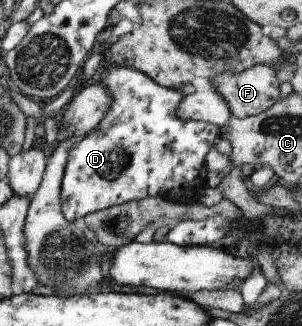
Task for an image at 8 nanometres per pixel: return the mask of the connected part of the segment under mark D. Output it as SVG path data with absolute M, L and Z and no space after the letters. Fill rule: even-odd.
M106 59L99 73L106 72L108 75L103 80L99 78L99 81L111 91L113 104L102 121L69 151L61 183L61 210L64 217L68 221L83 219L86 214L148 196L162 196L176 202L196 197L198 201L206 189L204 181L208 170L204 159L218 142L223 129L202 120L184 121L176 117L175 109L184 97L181 91L156 83L140 70L114 66Z

